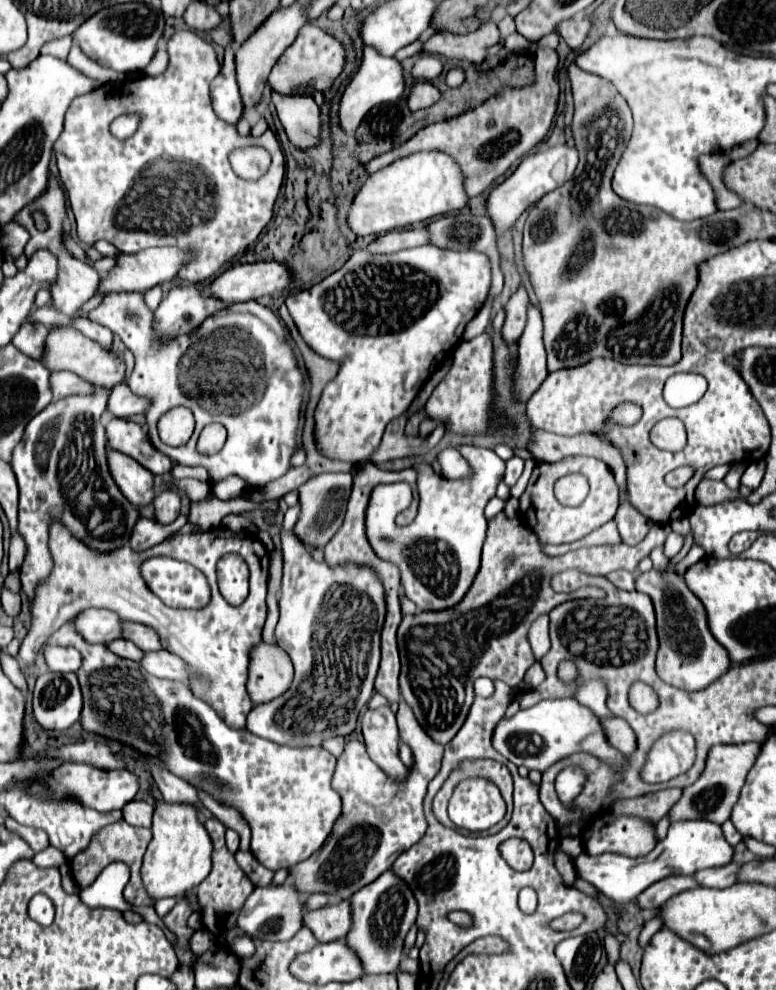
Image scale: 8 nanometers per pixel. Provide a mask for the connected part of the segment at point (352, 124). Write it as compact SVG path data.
M364 47L362 65L358 73L352 77L340 101L340 127L344 131L356 131L356 127L372 107L380 103L396 101L404 93L404 89L406 89L406 79L404 79L402 63L396 57L384 57L382 53L376 53L376 49Z

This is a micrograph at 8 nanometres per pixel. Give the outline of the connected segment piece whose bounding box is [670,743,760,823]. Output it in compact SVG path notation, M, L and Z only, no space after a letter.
M742 743L742 745L714 745L708 753L708 767L698 777L696 783L688 785L682 793L682 799L670 809L670 819L706 819L714 823L728 821L732 807L738 801L740 789L746 783L746 775L752 769L760 745L756 743Z

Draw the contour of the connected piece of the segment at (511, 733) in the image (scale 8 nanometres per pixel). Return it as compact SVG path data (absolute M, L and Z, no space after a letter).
M546 699L536 703L530 709L520 709L514 717L498 721L494 735L492 735L494 749L512 761L514 765L524 765L526 769L546 771L550 765L560 761L562 757L574 755L578 751L588 751L596 757L602 757L610 765L624 765L626 757L618 753L606 741L606 735L598 723L598 717L584 705L574 699Z

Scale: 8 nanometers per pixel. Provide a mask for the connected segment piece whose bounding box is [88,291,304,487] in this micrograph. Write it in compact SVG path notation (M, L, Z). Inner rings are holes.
M110 293L104 301L88 313L88 317L104 327L108 327L114 335L122 339L122 343L134 353L136 367L128 379L128 385L134 393L146 395L152 399L152 407L146 413L148 435L152 445L168 455L172 461L182 465L204 465L210 471L210 481L216 483L228 475L238 475L252 487L264 487L270 481L280 479L290 469L292 453L296 451L296 435L300 423L300 409L304 397L304 377L298 369L292 347L286 341L286 331L280 323L280 317L270 309L256 301L228 305L222 311L208 317L198 329L192 333L184 333L172 339L160 337L154 333L154 311L146 305L144 293ZM128 313L136 313L136 319L128 319ZM176 405L188 407L196 417L196 431L186 445L168 447L160 441L156 423L158 419L174 409ZM208 423L222 423L228 431L226 445L216 455L202 455L196 449L196 441L200 431Z

